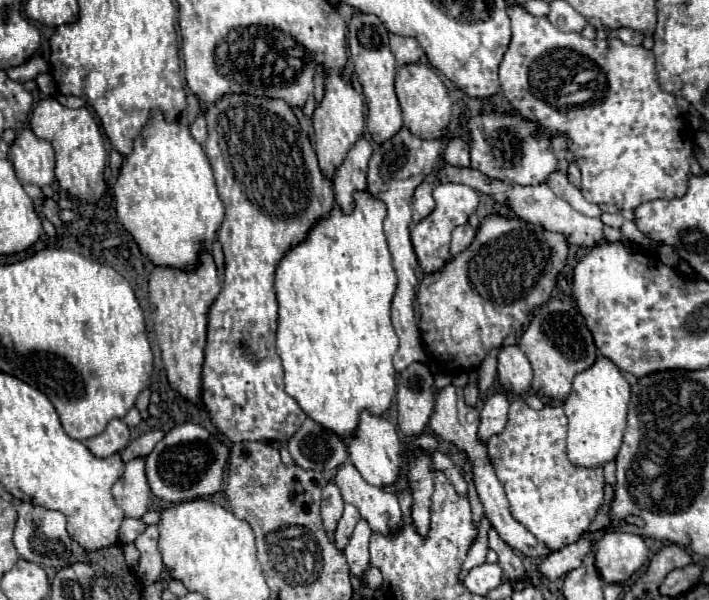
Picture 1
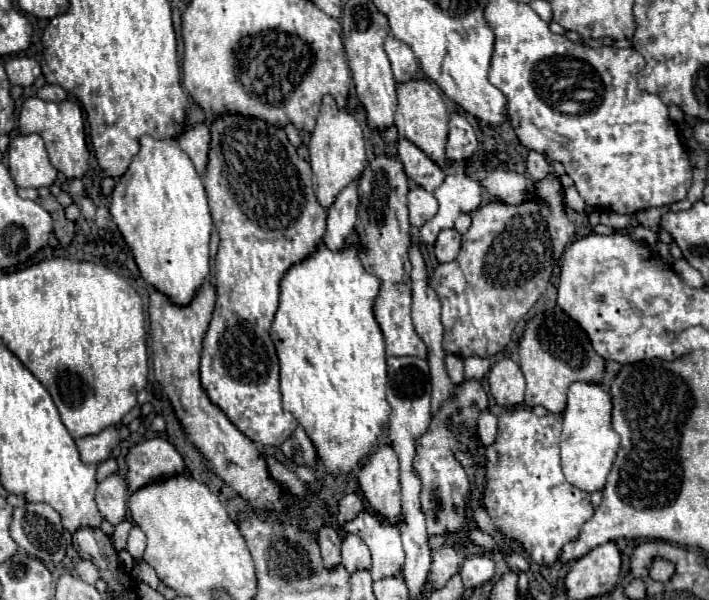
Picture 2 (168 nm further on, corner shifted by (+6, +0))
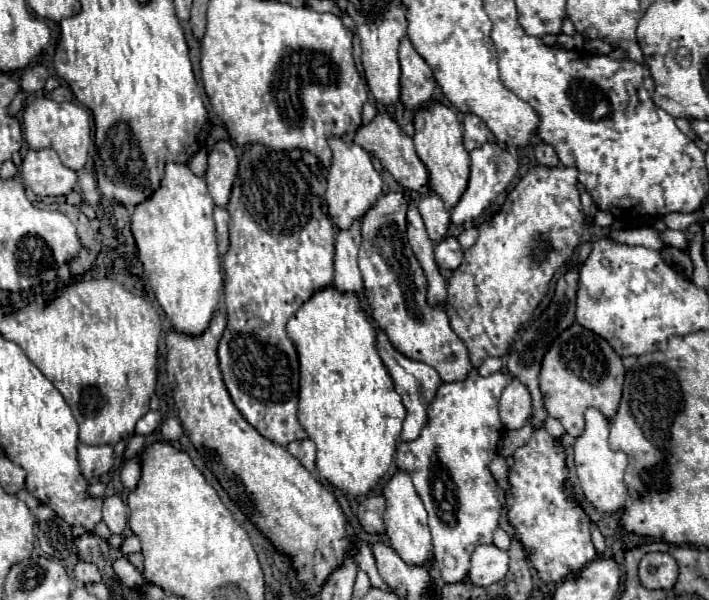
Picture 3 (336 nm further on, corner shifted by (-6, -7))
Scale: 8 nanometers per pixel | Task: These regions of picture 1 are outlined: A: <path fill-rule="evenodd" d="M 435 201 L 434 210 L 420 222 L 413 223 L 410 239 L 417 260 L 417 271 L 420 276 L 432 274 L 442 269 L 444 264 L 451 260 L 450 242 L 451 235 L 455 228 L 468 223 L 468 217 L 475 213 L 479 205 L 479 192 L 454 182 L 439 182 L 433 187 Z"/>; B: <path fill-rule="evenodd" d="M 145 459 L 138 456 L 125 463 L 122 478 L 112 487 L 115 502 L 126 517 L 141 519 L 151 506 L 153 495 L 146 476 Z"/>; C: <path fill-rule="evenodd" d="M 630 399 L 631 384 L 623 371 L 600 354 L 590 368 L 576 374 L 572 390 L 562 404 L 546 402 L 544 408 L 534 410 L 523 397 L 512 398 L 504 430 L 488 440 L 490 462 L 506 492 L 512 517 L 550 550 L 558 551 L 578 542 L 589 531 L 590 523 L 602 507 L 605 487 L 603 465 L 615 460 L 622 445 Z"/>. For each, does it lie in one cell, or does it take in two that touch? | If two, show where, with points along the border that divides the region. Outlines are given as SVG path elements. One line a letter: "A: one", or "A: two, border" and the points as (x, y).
A: one
B: one
C: two, border (562, 404), (562, 409), (567, 417), (566, 455), (576, 465), (586, 467), (602, 466)

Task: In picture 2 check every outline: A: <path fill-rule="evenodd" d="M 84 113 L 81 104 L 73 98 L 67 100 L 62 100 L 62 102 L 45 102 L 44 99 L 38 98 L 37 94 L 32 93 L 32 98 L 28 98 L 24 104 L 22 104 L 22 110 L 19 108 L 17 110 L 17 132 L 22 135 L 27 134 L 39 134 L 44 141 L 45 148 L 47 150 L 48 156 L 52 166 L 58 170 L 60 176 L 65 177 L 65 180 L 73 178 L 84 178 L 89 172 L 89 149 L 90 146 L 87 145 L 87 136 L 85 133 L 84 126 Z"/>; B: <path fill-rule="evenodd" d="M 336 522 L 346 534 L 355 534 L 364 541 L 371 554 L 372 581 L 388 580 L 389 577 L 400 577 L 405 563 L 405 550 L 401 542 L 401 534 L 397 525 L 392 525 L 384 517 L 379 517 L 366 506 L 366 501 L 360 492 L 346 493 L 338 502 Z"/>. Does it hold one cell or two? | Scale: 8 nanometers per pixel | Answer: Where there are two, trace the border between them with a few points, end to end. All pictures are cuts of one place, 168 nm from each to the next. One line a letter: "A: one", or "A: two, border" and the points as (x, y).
A: one
B: two, border (366, 506), (354, 517), (341, 527)

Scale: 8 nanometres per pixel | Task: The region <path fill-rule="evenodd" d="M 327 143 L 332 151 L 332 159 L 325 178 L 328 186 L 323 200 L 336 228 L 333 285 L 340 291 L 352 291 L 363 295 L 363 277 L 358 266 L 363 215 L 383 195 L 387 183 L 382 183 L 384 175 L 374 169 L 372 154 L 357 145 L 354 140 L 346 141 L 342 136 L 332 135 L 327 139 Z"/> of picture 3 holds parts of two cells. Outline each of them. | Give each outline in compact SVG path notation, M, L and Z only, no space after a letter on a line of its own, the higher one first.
M332 135L327 139L327 143L332 151L332 159L325 178L328 186L323 200L328 206L329 216L335 228L348 229L356 218L363 218L366 211L374 206L383 195L387 183L382 183L384 175L374 169L372 154L357 145L354 140L346 141L342 136Z
M356 218L348 229L336 229L333 285L340 291L364 292L364 283L358 266L362 243L363 218Z

